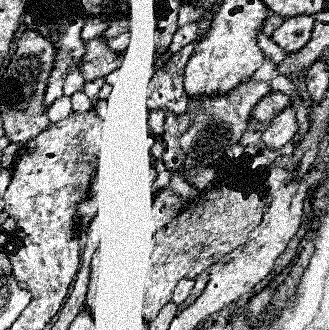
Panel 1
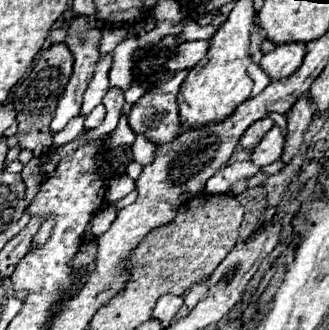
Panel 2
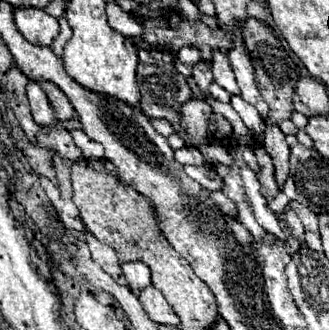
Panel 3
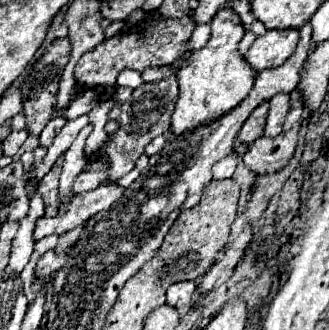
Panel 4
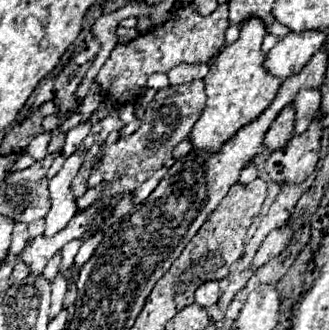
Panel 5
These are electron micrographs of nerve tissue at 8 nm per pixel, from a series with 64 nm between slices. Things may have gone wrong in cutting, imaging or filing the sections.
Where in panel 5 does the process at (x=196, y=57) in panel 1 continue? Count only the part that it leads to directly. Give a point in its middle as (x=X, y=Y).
(x=238, y=90)

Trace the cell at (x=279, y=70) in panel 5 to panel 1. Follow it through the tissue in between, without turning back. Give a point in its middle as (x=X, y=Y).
(x=295, y=34)

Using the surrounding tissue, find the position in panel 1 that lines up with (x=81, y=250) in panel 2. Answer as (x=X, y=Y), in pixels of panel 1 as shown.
(x=69, y=240)

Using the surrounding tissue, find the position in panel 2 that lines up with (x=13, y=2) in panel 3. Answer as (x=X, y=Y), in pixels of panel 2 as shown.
(x=305, y=43)

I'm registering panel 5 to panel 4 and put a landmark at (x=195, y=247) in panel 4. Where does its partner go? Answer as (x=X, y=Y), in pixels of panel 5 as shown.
(x=221, y=246)

